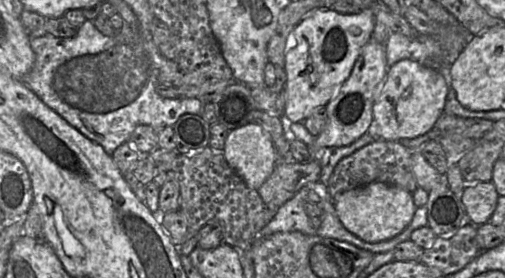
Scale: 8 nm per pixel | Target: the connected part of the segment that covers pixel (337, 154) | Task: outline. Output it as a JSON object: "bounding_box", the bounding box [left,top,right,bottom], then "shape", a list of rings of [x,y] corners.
{"bounding_box":[314,132,374,186],"shape":[[[366,132],[350,145],[341,147],[325,147],[317,150],[314,154],[314,159],[317,160],[321,165],[319,183],[327,186],[335,167],[341,159],[351,155],[355,151],[361,149],[373,141],[374,137],[370,133]]]}

